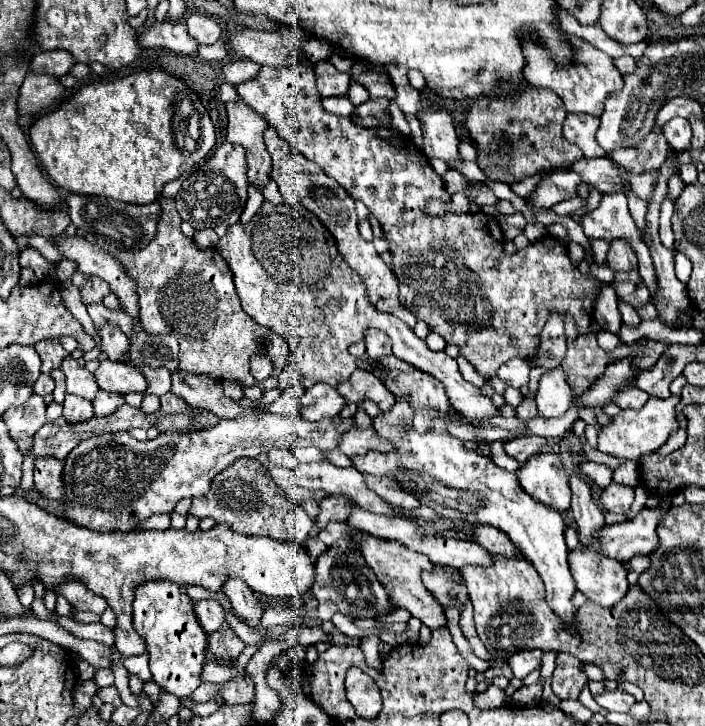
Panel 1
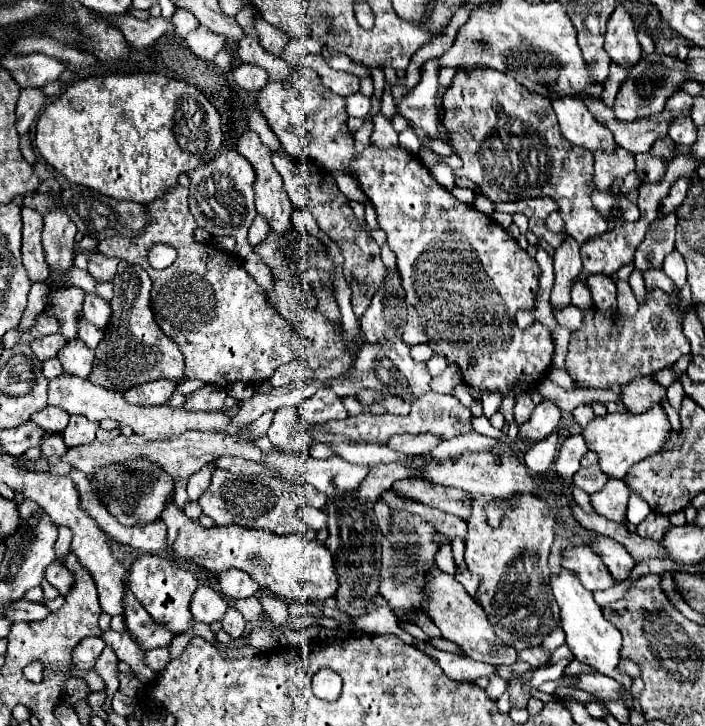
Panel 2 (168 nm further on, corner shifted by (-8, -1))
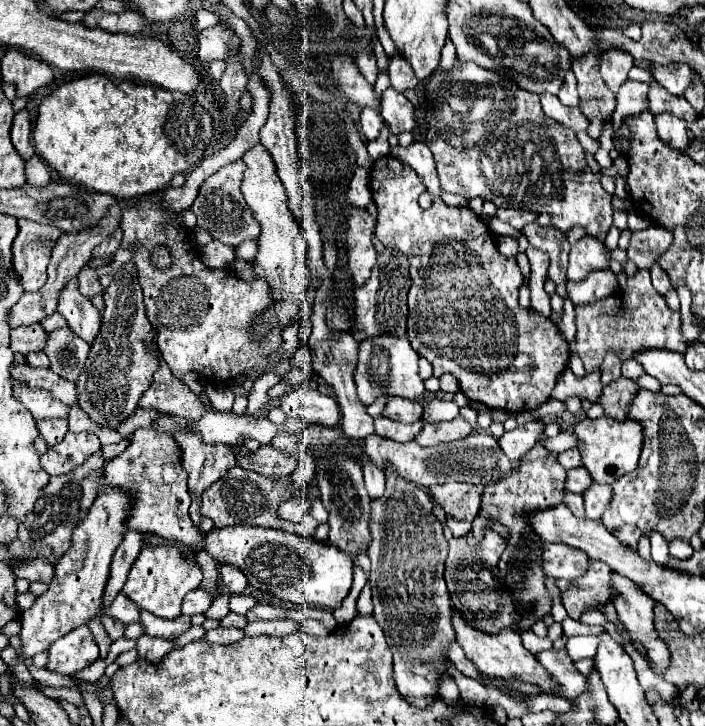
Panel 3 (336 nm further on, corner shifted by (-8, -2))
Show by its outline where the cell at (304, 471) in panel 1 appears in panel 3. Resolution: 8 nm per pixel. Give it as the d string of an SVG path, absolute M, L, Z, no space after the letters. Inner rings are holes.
M180 432L178 444L184 452L182 466L188 474L190 494L200 496L212 482L236 466L236 456L230 454L226 444L204 444L198 436L188 436L188 432Z

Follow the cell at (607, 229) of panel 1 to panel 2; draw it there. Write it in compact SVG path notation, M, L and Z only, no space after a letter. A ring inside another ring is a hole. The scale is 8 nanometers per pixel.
M488 67L472 69L472 75L458 71L452 89L456 89L456 85L460 85L460 93L452 93L452 97L448 97L450 93L444 95L444 101L452 101L450 111L454 113L444 113L442 121L444 127L452 127L446 131L446 139L452 151L462 159L462 167L454 171L454 177L462 177L478 185L484 197L492 203L520 201L540 195L552 197L558 203L558 213L566 223L564 231L570 237L584 243L588 237L602 235L606 231L606 223L604 217L594 211L588 189L574 189L574 179L580 179L580 185L594 185L588 181L594 179L594 157L588 149L576 147L560 135L550 99L524 89L512 77ZM470 89L472 113L464 113L462 109L464 105L470 107L470 99L466 101L462 97L468 97Z

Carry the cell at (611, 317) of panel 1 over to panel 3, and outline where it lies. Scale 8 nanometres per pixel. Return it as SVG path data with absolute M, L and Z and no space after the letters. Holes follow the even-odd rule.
M596 270L596 272L590 272L584 280L568 282L566 290L574 304L588 304L616 294L618 282L612 270Z

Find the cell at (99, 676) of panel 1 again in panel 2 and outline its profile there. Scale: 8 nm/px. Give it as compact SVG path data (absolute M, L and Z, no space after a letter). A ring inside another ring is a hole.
M72 664L71 675L73 677L82 678L92 692L103 691L106 688L105 682L94 669L83 671Z

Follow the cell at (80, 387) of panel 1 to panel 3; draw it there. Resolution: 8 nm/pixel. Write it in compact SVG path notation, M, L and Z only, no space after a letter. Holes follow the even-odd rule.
M70 328L56 330L48 334L48 344L44 352L50 358L50 370L58 376L64 376L66 380L76 380L86 358L88 358L88 342L80 340L76 332Z

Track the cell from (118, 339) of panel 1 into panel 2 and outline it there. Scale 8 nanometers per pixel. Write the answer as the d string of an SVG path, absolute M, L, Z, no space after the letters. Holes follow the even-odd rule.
M86 293L82 315L84 315L90 323L94 323L94 325L98 325L98 327L104 329L104 327L108 325L108 319L110 319L110 315L112 315L112 309L110 309L110 305L108 305L102 297L98 297L96 293Z

